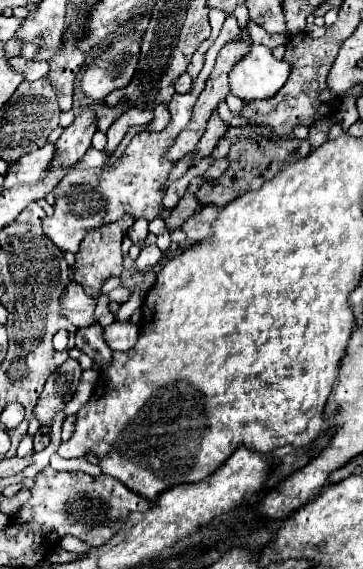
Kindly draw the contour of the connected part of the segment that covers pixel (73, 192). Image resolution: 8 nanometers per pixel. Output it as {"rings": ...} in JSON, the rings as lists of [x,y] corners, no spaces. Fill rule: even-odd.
{"rings":[[[227,16],[219,36],[205,54],[203,69],[193,80],[191,91],[186,95],[174,95],[170,99],[168,109],[170,109],[172,119],[166,129],[162,129],[160,133],[156,133],[156,131],[136,133],[134,139],[130,141],[130,145],[126,147],[124,155],[108,169],[78,169],[78,167],[74,167],[68,171],[68,175],[54,187],[54,195],[56,195],[54,215],[44,219],[44,233],[54,241],[54,245],[58,245],[62,251],[76,253],[80,247],[80,241],[86,237],[86,233],[90,229],[96,229],[102,223],[106,223],[106,217],[132,215],[134,219],[142,217],[146,221],[152,221],[156,217],[160,217],[160,219],[170,217],[172,209],[166,209],[162,205],[162,199],[166,195],[164,185],[168,181],[168,173],[172,171],[174,163],[166,159],[166,153],[174,145],[174,139],[178,137],[178,133],[186,129],[186,125],[190,121],[190,113],[192,113],[196,102],[196,98],[193,96],[199,96],[203,91],[206,80],[214,69],[220,49],[228,41],[239,37],[240,33],[241,30],[235,16]]]}

